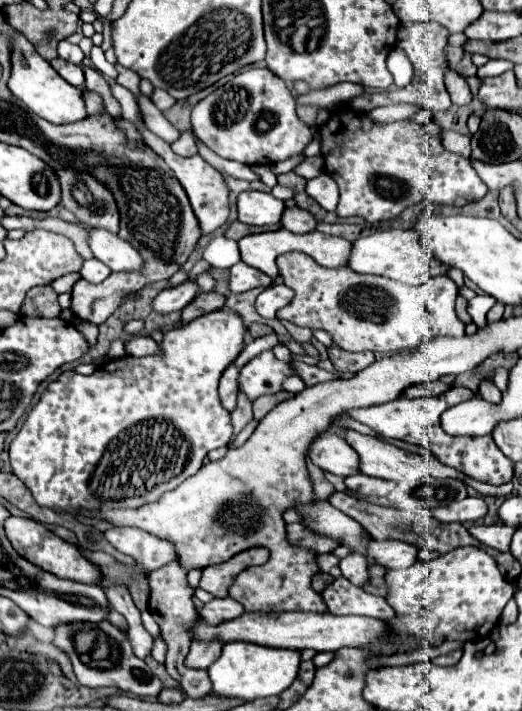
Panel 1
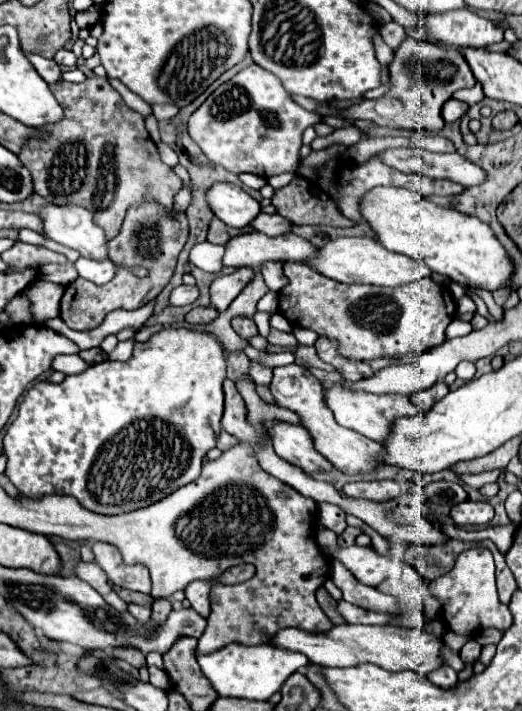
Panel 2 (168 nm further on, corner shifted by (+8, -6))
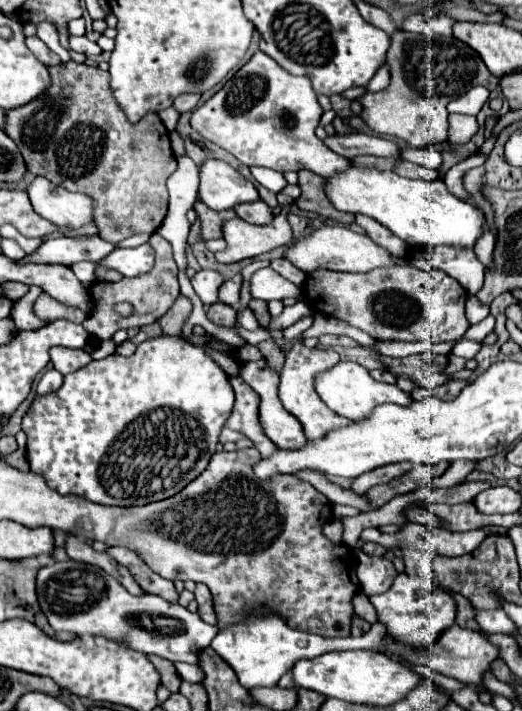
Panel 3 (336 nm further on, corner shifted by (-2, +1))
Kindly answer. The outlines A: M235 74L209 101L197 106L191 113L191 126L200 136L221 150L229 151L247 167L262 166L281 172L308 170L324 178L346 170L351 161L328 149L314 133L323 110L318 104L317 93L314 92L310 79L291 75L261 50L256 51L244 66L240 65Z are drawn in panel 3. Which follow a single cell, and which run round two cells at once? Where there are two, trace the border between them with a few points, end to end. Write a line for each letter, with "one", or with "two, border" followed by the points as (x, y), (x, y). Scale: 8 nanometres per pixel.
A: one

